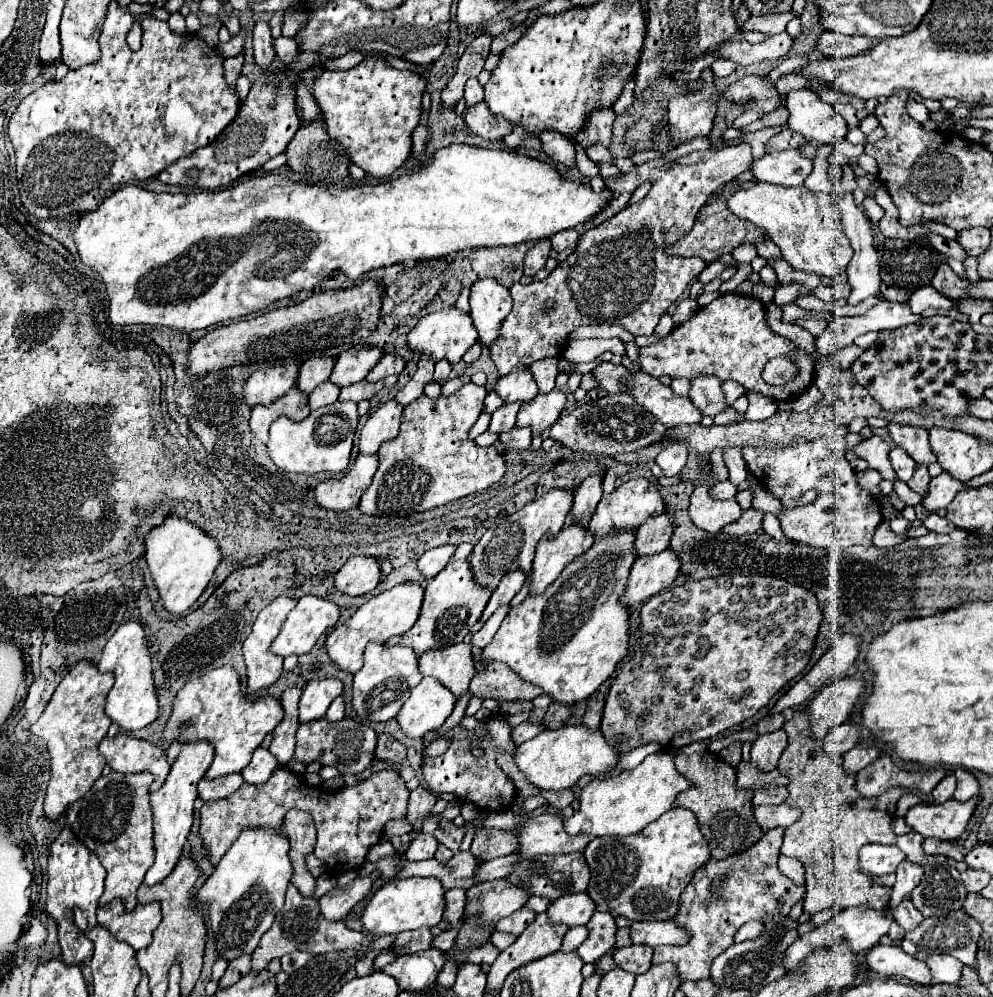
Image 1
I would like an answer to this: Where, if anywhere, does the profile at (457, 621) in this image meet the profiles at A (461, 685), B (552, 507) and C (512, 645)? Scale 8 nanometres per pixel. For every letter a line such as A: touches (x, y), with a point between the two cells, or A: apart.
A: touches (439, 648)
B: touches (474, 580)
C: apart

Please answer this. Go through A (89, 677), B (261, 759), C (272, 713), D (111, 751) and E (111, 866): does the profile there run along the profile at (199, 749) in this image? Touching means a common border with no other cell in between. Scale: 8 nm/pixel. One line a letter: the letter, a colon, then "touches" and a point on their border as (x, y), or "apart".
A: apart
B: apart
C: touches (211, 748)
D: touches (164, 781)
E: touches (152, 838)

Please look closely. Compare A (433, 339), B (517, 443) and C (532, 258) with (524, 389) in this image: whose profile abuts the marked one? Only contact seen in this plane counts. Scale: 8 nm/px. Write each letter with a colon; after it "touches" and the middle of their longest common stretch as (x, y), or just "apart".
A: apart
B: apart
C: apart

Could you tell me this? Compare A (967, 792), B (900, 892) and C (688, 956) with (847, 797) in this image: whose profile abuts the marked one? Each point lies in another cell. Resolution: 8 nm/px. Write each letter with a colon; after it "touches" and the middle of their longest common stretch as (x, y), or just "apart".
A: apart
B: touches (889, 898)
C: touches (782, 840)

